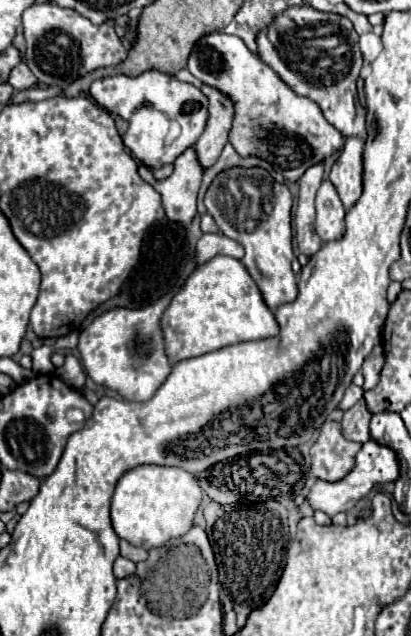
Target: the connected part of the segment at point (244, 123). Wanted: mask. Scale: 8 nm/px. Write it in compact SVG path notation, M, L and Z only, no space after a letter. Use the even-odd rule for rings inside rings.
M211 32L205 44L195 44L189 56L189 72L203 84L225 92L235 102L235 120L229 142L241 156L257 154L271 162L289 182L297 182L303 172L341 150L343 136L321 114L319 106L305 96L297 96L261 58L253 56L239 36Z

